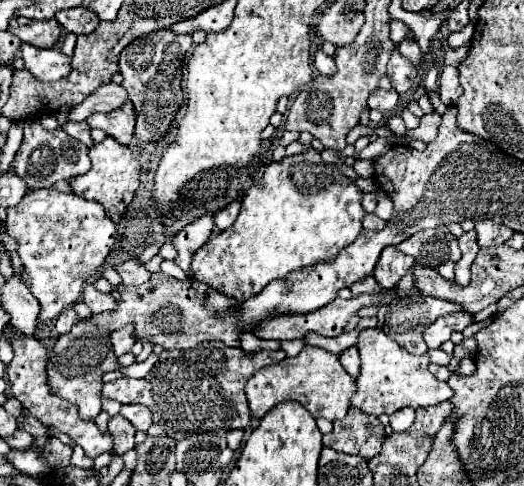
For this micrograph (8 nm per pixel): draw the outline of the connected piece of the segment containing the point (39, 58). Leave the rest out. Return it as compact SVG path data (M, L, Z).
M23 43L21 45L21 59L25 61L25 69L39 81L59 81L71 71L71 59L61 49L55 49L55 47L39 49L39 47Z

